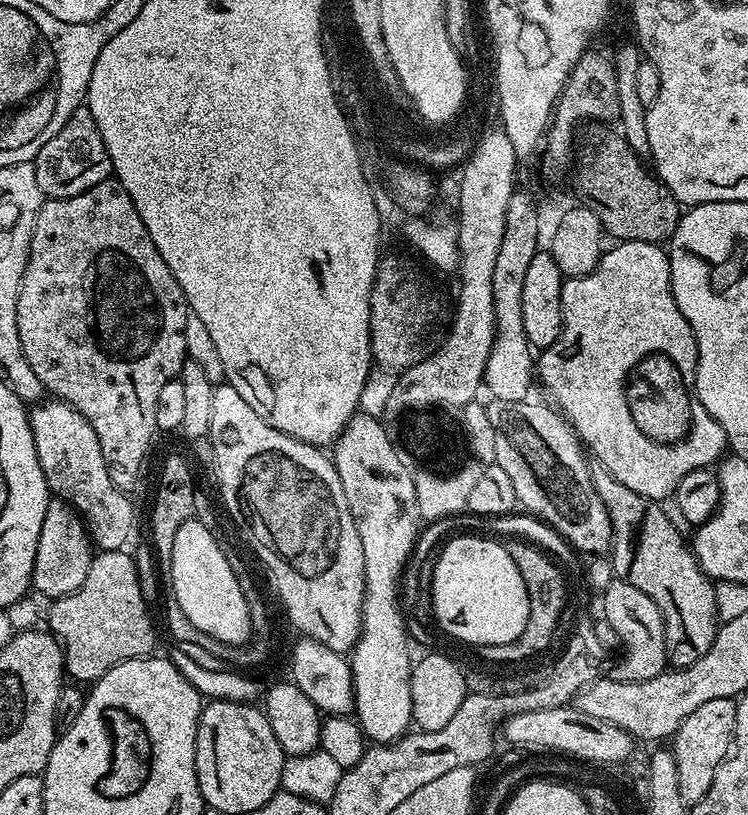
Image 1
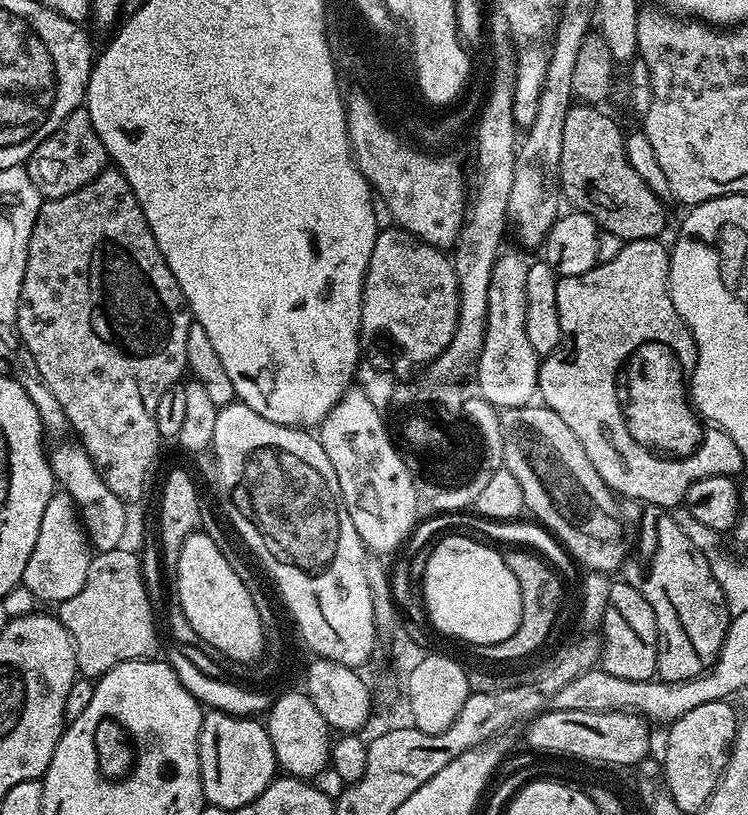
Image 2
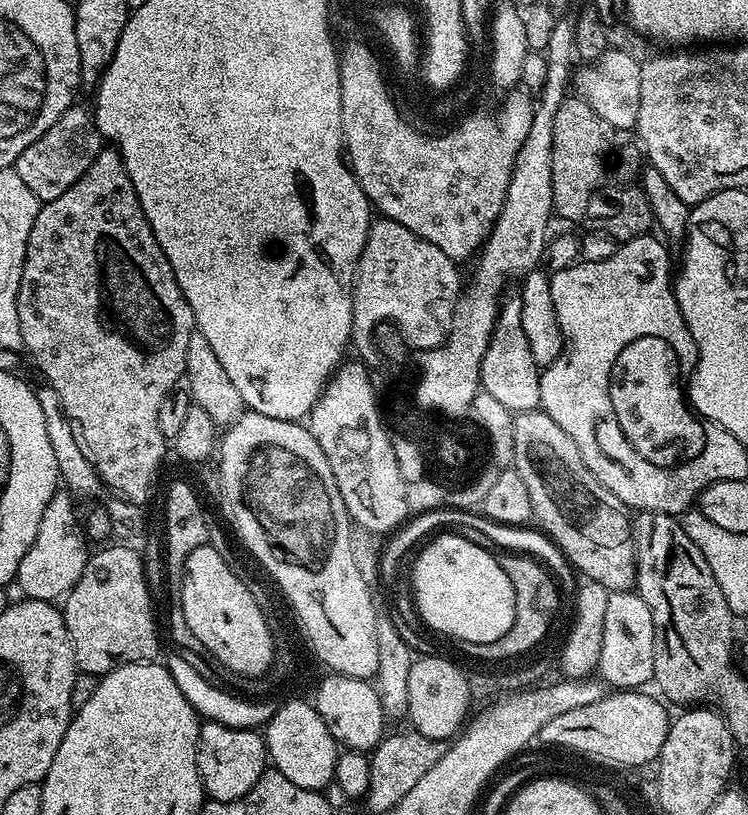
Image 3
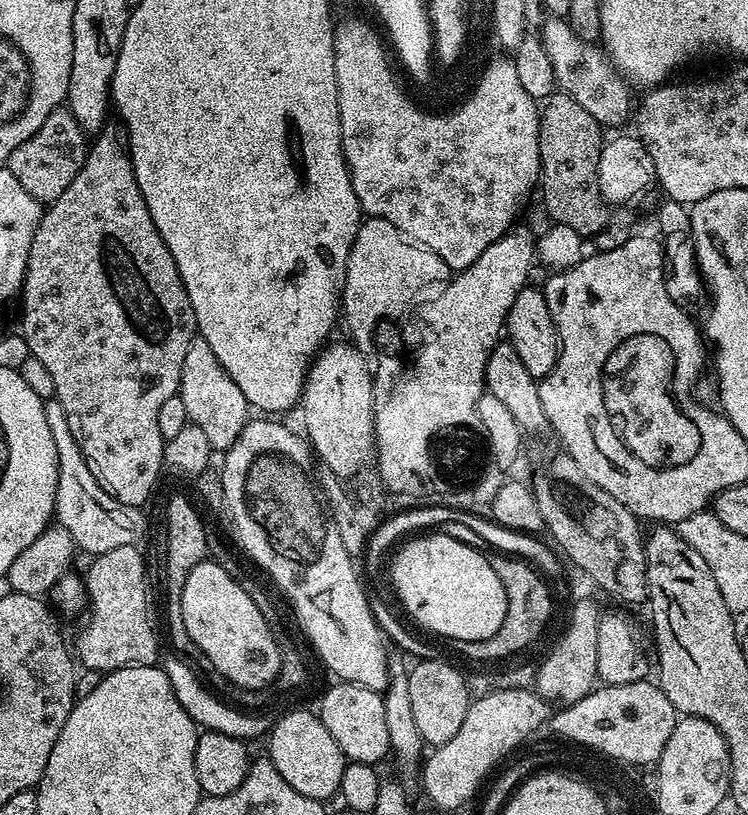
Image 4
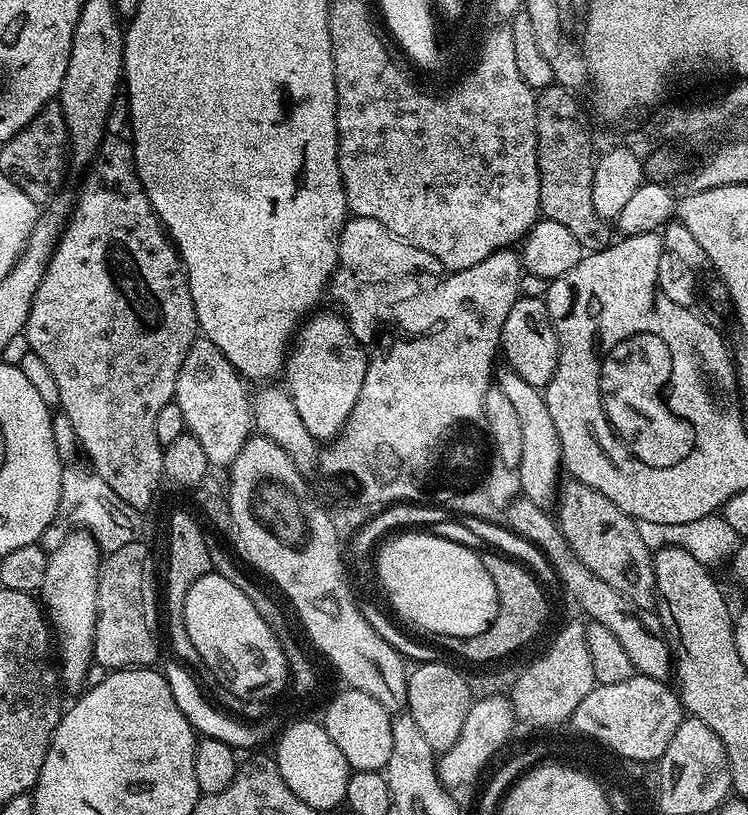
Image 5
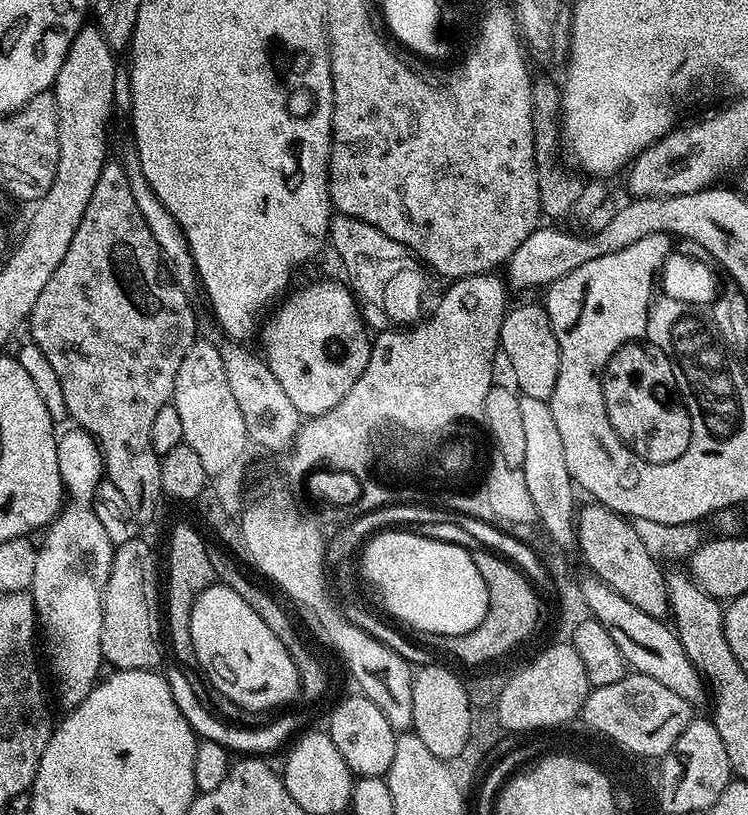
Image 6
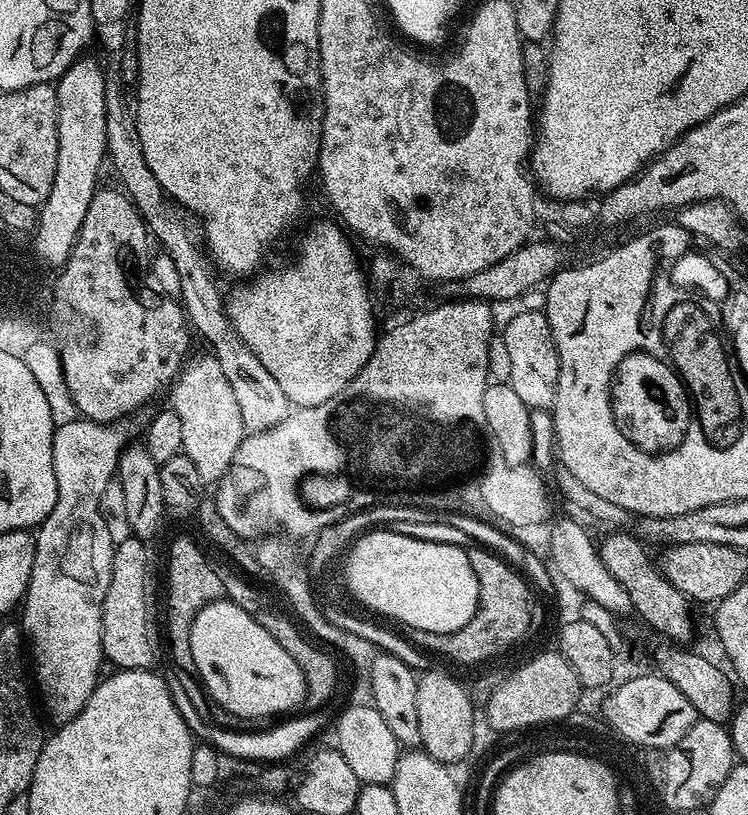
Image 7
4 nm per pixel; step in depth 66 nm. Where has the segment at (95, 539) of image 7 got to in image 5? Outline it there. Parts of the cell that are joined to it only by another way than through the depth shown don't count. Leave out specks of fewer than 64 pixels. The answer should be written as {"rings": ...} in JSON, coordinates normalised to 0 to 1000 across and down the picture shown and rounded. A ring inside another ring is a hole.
{"rings":[[[99,650],[64,681],[61,704],[51,728],[67,774],[78,796],[78,823],[84,843],[106,850],[114,843],[118,823],[126,813],[126,778],[131,753],[131,709],[136,676],[127,661],[111,650]]]}

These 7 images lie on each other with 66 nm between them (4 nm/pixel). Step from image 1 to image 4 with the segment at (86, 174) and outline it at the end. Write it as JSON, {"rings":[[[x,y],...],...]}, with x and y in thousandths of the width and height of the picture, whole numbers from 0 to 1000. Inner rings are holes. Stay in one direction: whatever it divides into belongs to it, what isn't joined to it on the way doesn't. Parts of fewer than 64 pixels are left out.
{"rings":[[[82,130],[66,140],[59,153],[39,172],[13,189],[8,206],[29,223],[29,233],[35,233],[44,247],[53,249],[55,245],[55,252],[63,253],[83,239],[94,223],[99,223],[99,213],[104,213],[118,191],[119,175],[119,168],[96,136]]]}

